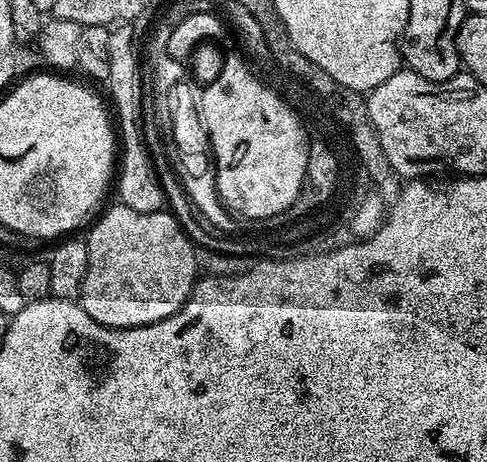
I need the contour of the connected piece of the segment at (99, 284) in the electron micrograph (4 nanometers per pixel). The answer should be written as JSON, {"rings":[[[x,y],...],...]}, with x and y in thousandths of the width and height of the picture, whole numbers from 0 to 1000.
{"rings":[[[257,444],[236,446],[177,509],[181,571],[162,660],[193,686],[193,695],[220,708],[290,708],[347,690],[396,636],[398,582],[405,578],[398,526],[370,494],[359,465],[343,455],[283,461]]]}

